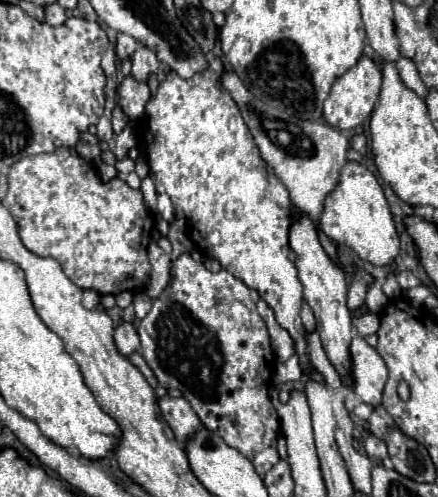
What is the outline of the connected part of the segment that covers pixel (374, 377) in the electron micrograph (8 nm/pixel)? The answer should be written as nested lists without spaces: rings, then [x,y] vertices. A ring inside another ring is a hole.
[[[362,335],[354,337],[350,345],[352,353],[352,391],[358,401],[368,405],[380,405],[384,383],[388,379],[388,369],[384,359],[374,347],[370,347]]]

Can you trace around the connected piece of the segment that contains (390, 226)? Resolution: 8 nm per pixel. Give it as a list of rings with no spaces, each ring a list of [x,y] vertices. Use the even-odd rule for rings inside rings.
[[[346,163],[338,187],[328,195],[320,219],[322,231],[338,245],[352,249],[362,261],[384,267],[400,252],[400,239],[387,199],[376,177],[360,163]]]

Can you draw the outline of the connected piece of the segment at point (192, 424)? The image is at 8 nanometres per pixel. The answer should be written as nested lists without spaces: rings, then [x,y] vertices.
[[[164,395],[162,399],[158,399],[158,407],[160,407],[162,417],[174,431],[176,439],[180,439],[182,443],[186,443],[188,437],[202,427],[198,415],[192,411],[190,403],[184,397]]]

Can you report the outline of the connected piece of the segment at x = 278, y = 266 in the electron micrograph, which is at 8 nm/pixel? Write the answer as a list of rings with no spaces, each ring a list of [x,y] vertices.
[[[210,55],[208,67],[190,79],[180,79],[176,71],[168,71],[160,81],[156,95],[152,95],[146,103],[146,123],[154,135],[152,147],[148,149],[150,179],[156,185],[156,193],[170,197],[174,205],[174,217],[188,219],[200,233],[206,243],[208,257],[216,259],[236,279],[258,291],[258,295],[268,303],[280,327],[290,333],[304,375],[310,375],[314,367],[306,351],[306,329],[300,321],[300,307],[304,303],[302,285],[298,281],[294,261],[288,259],[288,231],[292,223],[302,217],[302,213],[292,205],[286,185],[274,175],[272,167],[260,155],[256,165],[256,143],[250,135],[250,129],[244,123],[232,95],[218,85],[224,71],[224,61]]]

